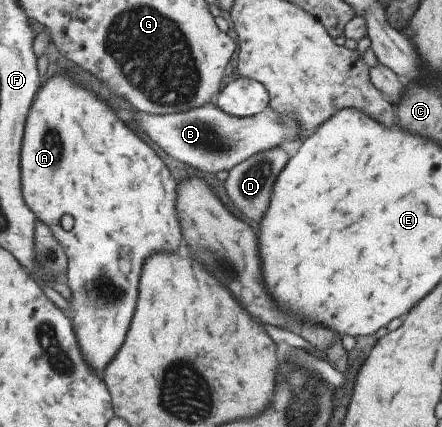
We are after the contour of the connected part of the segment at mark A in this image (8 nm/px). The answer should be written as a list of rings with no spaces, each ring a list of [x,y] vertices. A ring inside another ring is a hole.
[[[64,72],[49,75],[44,85],[35,92],[31,106],[29,106],[20,143],[20,184],[21,195],[23,200],[25,200],[25,204],[35,214],[35,219],[41,220],[51,230],[51,234],[61,244],[61,248],[65,252],[67,266],[63,283],[71,290],[71,300],[69,300],[71,318],[69,320],[71,320],[71,326],[75,330],[75,338],[77,338],[81,356],[83,356],[83,360],[87,362],[87,366],[93,372],[104,370],[107,362],[119,350],[119,346],[123,343],[123,338],[125,338],[127,333],[127,328],[129,328],[131,316],[133,315],[133,310],[135,310],[141,264],[145,262],[145,258],[149,254],[155,254],[155,252],[177,252],[177,248],[181,244],[181,232],[179,232],[177,218],[175,218],[175,212],[173,212],[173,202],[177,198],[177,184],[171,178],[167,166],[163,164],[157,154],[115,115],[115,111],[108,104],[105,104],[102,98],[79,84],[70,74],[65,74]],[[65,214],[73,218],[73,226],[69,230],[63,230],[60,226],[60,218],[65,216]]]

